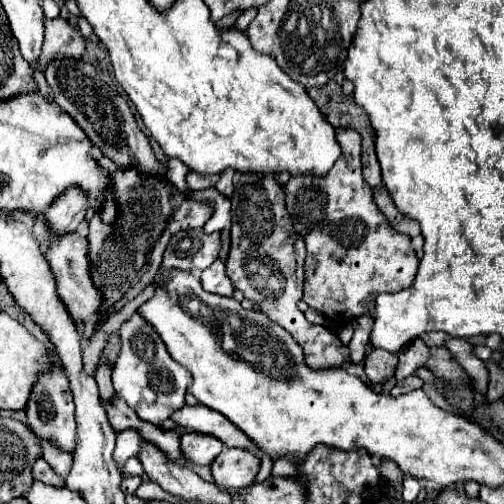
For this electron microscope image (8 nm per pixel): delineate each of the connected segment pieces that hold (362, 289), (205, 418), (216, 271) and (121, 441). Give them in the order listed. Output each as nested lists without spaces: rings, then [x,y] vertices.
[[[336,128],[336,142],[342,148],[340,160],[328,170],[326,176],[314,176],[314,174],[302,174],[292,176],[286,190],[286,208],[294,218],[296,232],[306,242],[306,262],[304,262],[304,296],[302,300],[322,312],[332,322],[348,322],[352,318],[358,318],[362,314],[374,314],[374,300],[382,292],[400,292],[408,288],[414,282],[414,274],[418,270],[418,258],[414,254],[414,248],[410,244],[410,238],[406,234],[396,232],[390,222],[384,218],[384,214],[378,210],[372,188],[362,178],[362,148],[360,148],[360,134],[352,128]]]
[[[184,404],[180,410],[176,410],[170,416],[170,420],[174,420],[180,428],[186,430],[212,434],[218,440],[222,440],[228,448],[244,448],[244,450],[252,450],[254,454],[260,454],[260,450],[256,450],[256,446],[252,446],[248,438],[244,438],[244,434],[236,430],[236,426],[232,426],[232,422],[224,420],[222,414],[216,414],[214,410],[208,410],[202,404],[196,406]]]
[[[216,260],[212,266],[208,266],[208,270],[202,272],[202,286],[204,286],[206,292],[214,292],[214,294],[222,294],[222,296],[232,296],[234,288],[232,288],[230,278],[226,276],[222,260]]]
[[[124,430],[118,432],[118,440],[116,440],[116,450],[114,450],[114,460],[118,464],[124,464],[130,456],[138,456],[140,450],[140,434],[136,430]]]

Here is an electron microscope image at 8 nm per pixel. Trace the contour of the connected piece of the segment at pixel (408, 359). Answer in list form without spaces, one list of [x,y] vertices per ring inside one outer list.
[[[416,338],[412,340],[410,344],[406,344],[400,352],[398,352],[398,366],[396,366],[396,372],[394,372],[394,378],[396,380],[404,380],[408,378],[410,374],[416,372],[416,368],[424,366],[426,358],[428,358],[428,346]]]

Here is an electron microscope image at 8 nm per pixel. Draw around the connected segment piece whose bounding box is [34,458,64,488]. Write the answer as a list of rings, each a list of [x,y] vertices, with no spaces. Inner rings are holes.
[[[40,458],[40,462],[36,462],[36,466],[34,466],[34,478],[36,480],[40,480],[40,482],[44,482],[44,484],[48,484],[48,486],[64,486],[64,478],[60,478],[50,466],[48,466],[48,462],[44,460],[44,458]]]

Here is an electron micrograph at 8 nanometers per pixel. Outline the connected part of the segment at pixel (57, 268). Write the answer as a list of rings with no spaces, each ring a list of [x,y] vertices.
[[[36,220],[34,222],[34,234],[36,238],[40,240],[40,244],[44,246],[44,256],[46,260],[50,262],[50,268],[56,276],[56,282],[58,282],[58,294],[62,298],[62,302],[66,304],[72,320],[78,324],[82,322],[84,324],[84,330],[86,330],[86,336],[92,338],[96,328],[104,322],[100,318],[100,314],[96,312],[98,306],[100,306],[100,292],[96,290],[96,286],[92,286],[92,280],[88,278],[88,246],[86,246],[86,234],[76,230],[72,234],[66,234],[66,236],[52,236],[48,232],[48,224],[44,220]]]

